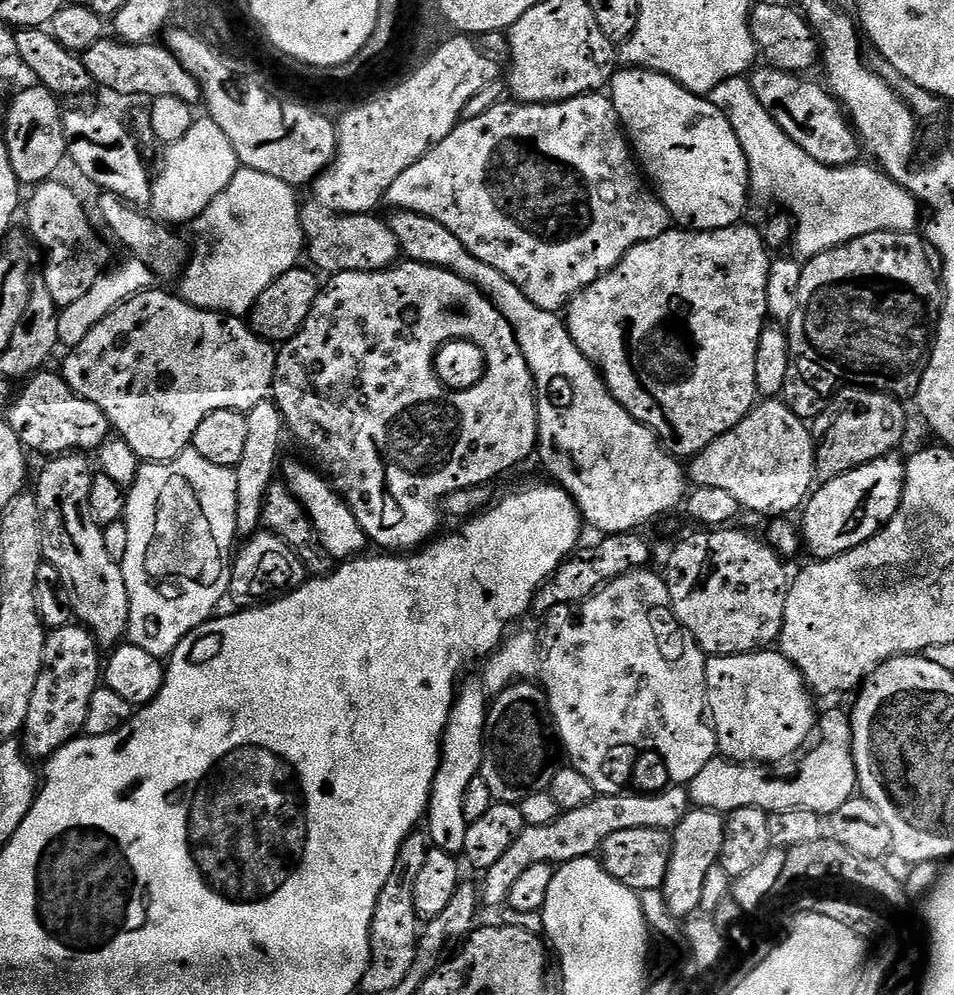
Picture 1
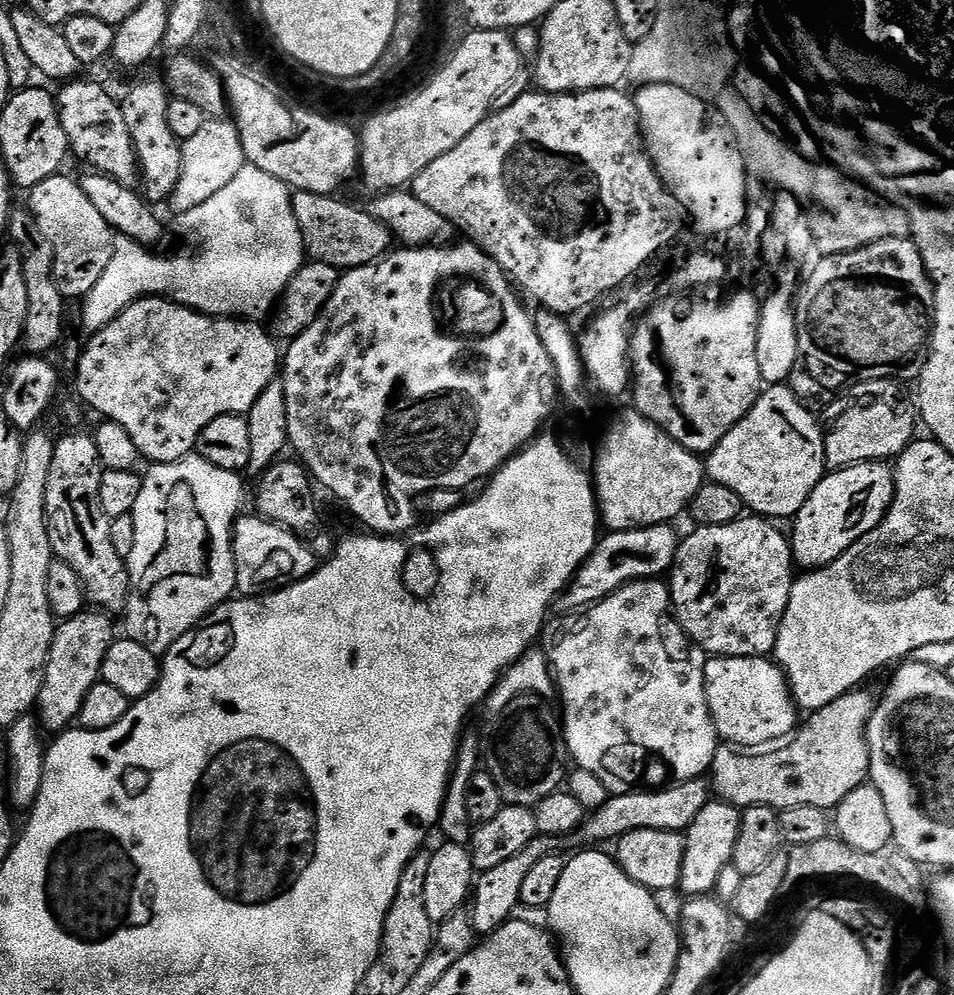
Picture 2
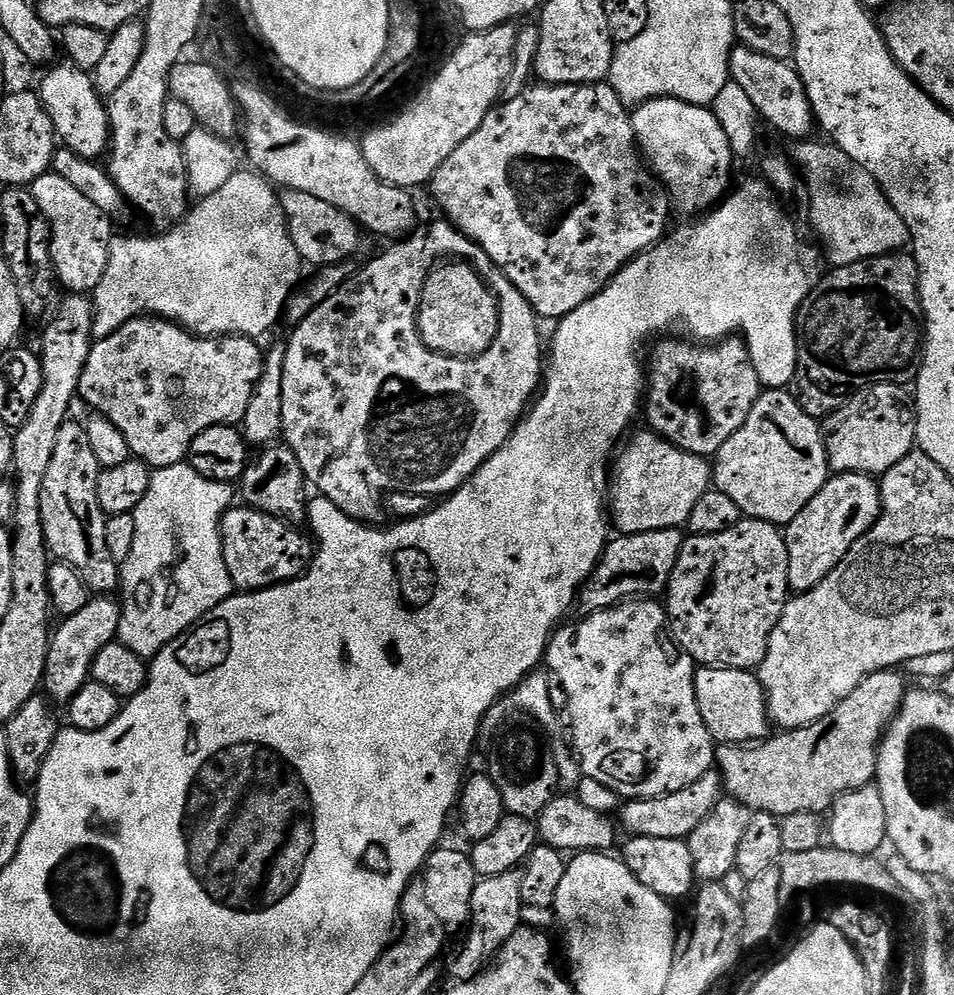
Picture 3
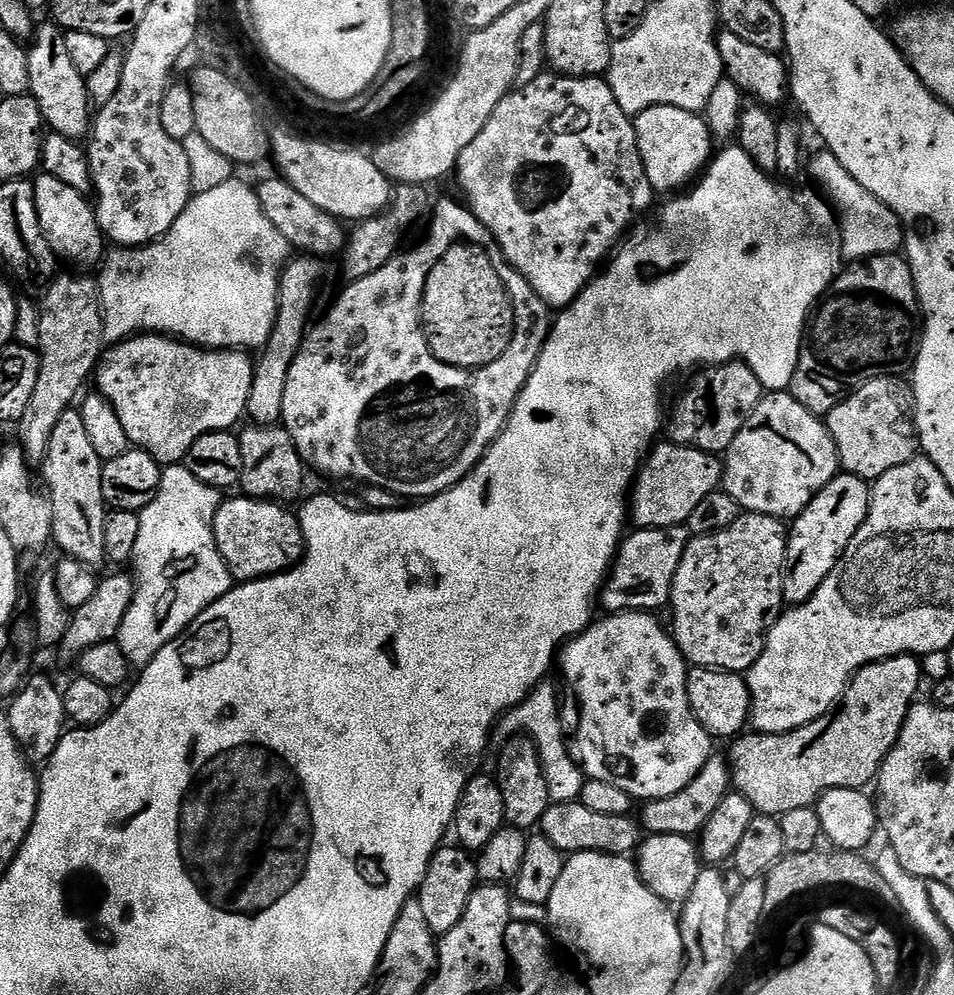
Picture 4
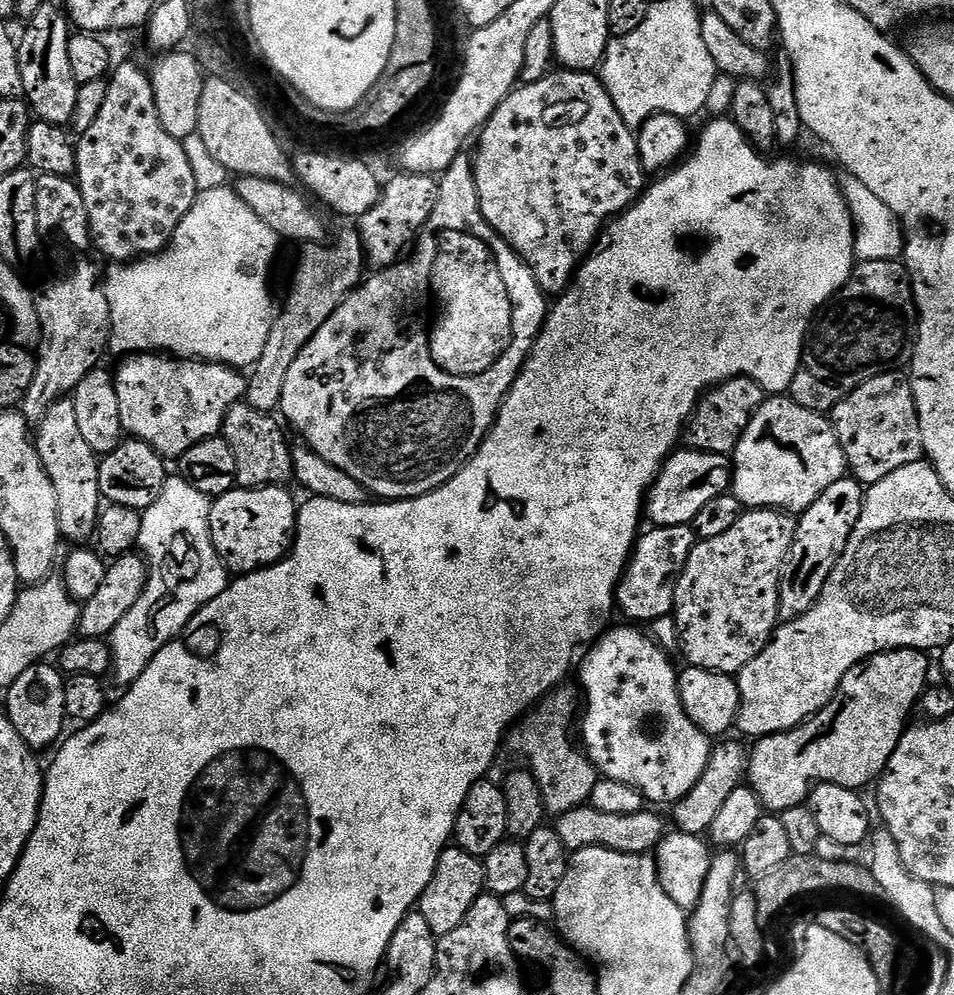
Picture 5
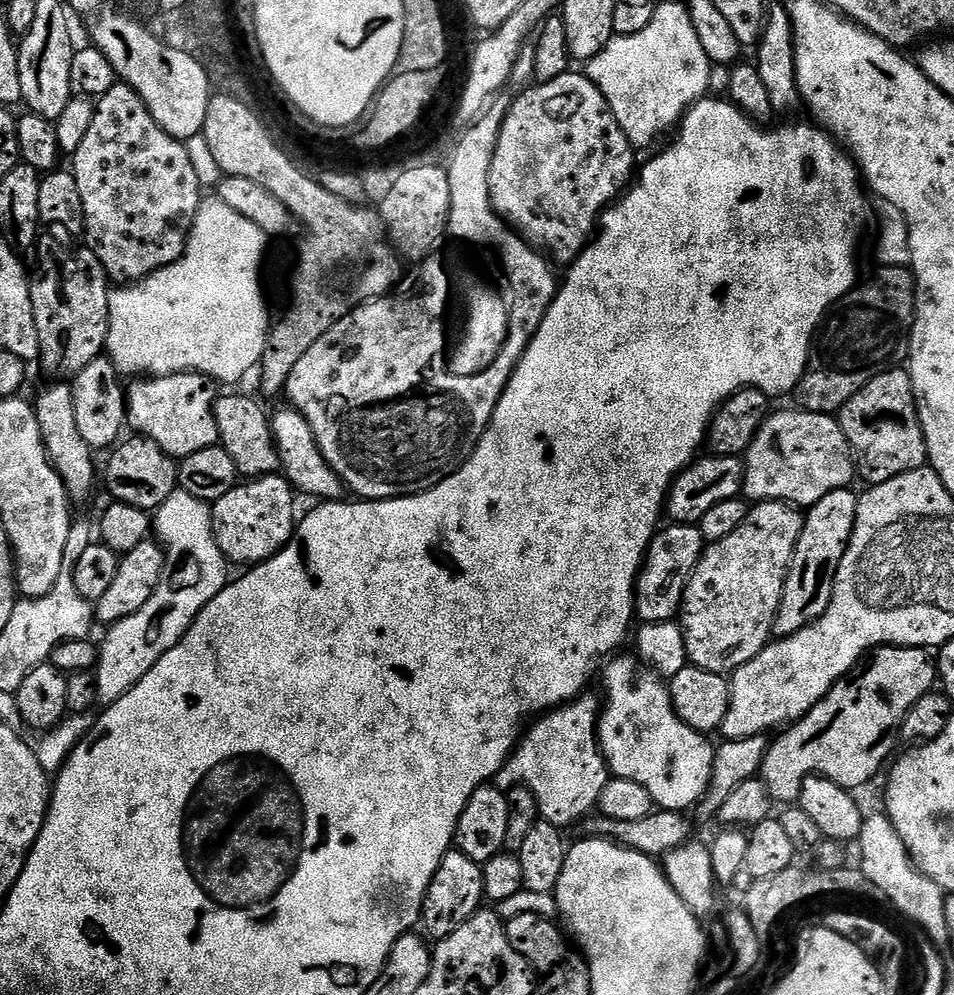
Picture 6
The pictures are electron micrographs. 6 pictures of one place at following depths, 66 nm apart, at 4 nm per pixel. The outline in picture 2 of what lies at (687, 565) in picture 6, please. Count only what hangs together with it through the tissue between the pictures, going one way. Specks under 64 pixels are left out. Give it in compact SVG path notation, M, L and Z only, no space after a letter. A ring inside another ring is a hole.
M671 523L655 524L649 528L631 528L617 532L605 531L597 539L594 550L582 562L568 587L558 597L558 608L564 614L579 614L602 602L614 590L635 580L654 580L671 569L676 557L678 535Z

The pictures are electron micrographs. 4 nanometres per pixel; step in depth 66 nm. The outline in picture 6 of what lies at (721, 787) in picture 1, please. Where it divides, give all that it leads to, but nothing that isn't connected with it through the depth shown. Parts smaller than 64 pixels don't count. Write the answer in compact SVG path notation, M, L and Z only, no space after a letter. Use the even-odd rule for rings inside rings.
M873 648L801 720L785 727L779 733L781 736L769 743L768 753L760 767L759 779L764 781L773 801L780 806L795 805L800 799L800 791L807 776L824 776L830 782L849 790L857 790L863 784L870 783L879 774L880 767L889 763L888 755L898 741L900 725L904 723L914 702L918 702L922 694L933 691L937 683L938 668L933 657L931 660L928 656L931 655L922 648Z

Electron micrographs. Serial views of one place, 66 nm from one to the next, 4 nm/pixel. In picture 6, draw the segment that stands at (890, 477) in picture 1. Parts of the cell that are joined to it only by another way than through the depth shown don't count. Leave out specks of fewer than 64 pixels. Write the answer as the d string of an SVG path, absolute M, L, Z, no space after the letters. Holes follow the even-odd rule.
M851 487L834 490L826 494L826 498L819 500L815 506L807 509L804 529L796 543L792 565L788 568L788 577L782 590L782 602L778 606L774 629L777 637L798 634L798 630L818 622L818 618L826 614L826 606L830 606L836 571L842 562L842 554L846 554L846 546L850 542L856 521L858 496L852 491Z

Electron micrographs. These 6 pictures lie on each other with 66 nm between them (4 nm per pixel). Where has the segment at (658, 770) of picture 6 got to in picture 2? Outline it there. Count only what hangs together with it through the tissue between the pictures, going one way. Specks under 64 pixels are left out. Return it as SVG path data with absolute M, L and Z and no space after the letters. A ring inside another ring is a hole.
M663 579L635 580L610 594L602 602L598 602L592 608L585 608L579 614L568 614L564 620L556 620L547 625L542 633L542 651L548 658L548 667L552 673L555 691L560 691L560 700L564 703L564 716L562 712L562 740L566 745L566 752L569 757L576 759L576 768L586 770L606 786L610 794L630 792L637 787L636 779L644 772L644 763L648 755L653 752L661 756L668 763L670 771L676 775L677 781L694 780L703 777L709 771L714 762L714 754L718 747L716 727L712 721L712 715L706 702L706 686L704 685L704 665L706 663L705 653L694 650L680 624L672 613L672 594Z

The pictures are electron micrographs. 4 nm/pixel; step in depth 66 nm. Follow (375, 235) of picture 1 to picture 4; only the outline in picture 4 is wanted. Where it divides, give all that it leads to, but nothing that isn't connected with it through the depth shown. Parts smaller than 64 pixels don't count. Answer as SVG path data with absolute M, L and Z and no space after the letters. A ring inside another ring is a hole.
M282 178L275 179L262 181L261 184L258 184L256 193L264 213L270 218L270 222L274 222L274 226L278 226L282 238L286 238L293 249L301 248L299 251L309 256L339 257L346 248L345 225L335 216L318 210L314 202L302 198L302 194L298 194L298 190L294 190L294 186L290 186Z

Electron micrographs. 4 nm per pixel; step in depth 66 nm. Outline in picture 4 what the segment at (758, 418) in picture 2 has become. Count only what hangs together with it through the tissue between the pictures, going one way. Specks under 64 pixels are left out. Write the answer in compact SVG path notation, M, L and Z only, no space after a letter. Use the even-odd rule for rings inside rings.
M791 391L768 392L760 400L760 405L750 414L750 418L738 430L734 442L723 453L723 491L740 504L745 513L757 512L763 516L774 516L785 522L802 514L806 506L841 471L840 459L834 446L834 438L828 433L828 425L817 413L802 406L792 396Z

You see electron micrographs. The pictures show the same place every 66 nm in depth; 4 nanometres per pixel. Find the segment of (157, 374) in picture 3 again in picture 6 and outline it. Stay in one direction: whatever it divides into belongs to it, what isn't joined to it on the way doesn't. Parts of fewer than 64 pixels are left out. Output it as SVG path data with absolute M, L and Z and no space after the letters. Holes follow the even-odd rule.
M179 372L169 376L153 376L136 378L126 388L126 424L133 433L148 436L164 453L173 458L183 458L190 454L198 454L198 450L206 450L219 445L218 422L214 418L214 410L218 388L213 381L200 372Z

